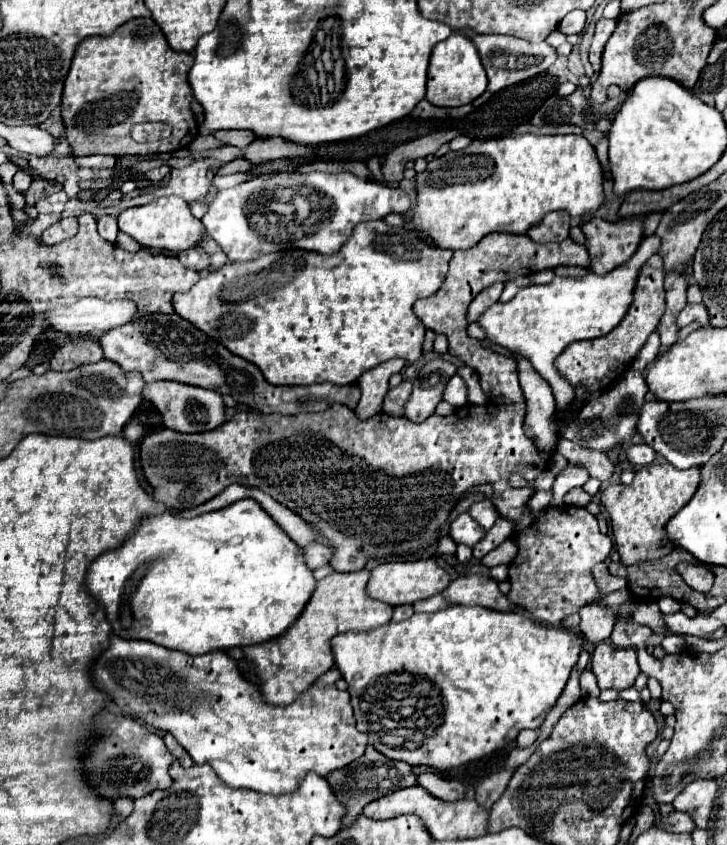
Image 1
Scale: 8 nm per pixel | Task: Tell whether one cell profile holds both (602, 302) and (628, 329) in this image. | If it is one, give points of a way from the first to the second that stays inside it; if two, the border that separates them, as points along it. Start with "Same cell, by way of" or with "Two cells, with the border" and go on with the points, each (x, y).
Two cells, with the border (584, 340), (594, 340), (598, 337), (603, 337), (622, 322), (622, 319), (624, 319), (629, 311), (630, 305), (632, 305), (637, 281)

